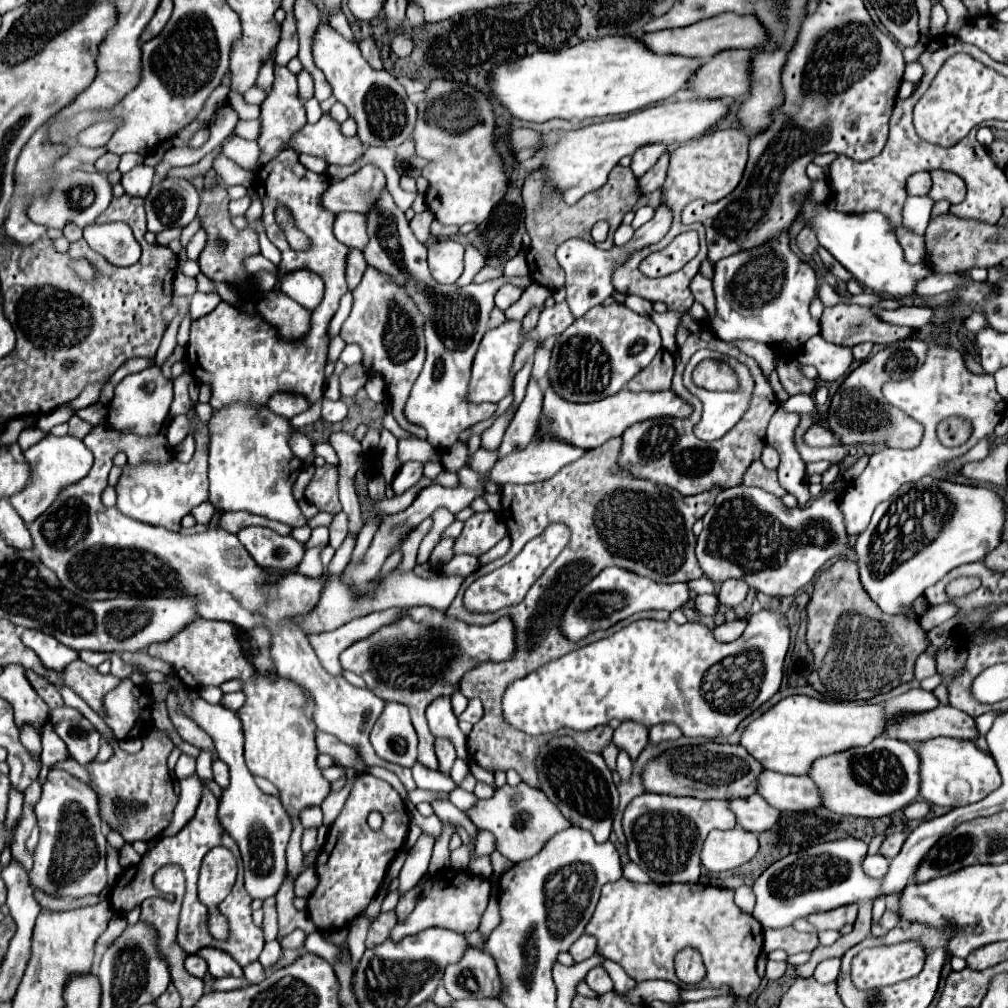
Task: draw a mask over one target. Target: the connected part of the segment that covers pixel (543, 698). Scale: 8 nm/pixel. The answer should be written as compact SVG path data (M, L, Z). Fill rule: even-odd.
M775 608L751 614L745 632L735 642L715 642L711 630L699 622L675 624L671 620L635 620L609 638L583 646L559 660L553 660L521 680L509 684L503 696L505 720L531 736L549 734L561 728L591 730L609 720L635 720L645 726L673 722L685 736L729 736L739 722L767 702L781 686L783 660L789 648L789 624Z

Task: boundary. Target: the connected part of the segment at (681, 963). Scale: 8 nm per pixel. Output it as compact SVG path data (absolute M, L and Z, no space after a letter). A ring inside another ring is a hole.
M681 950L677 956L675 956L675 970L677 970L677 976L681 982L687 982L687 984L697 984L705 978L705 966L703 966L703 960L699 958L699 952L697 950Z

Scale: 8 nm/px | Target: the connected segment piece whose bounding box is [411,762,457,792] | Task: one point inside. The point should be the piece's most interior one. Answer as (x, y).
(427, 779)

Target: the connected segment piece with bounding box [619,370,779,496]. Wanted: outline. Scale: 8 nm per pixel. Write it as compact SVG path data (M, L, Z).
M757 370L757 380L753 388L753 396L749 402L749 412L721 438L715 442L699 442L693 434L693 424L673 422L673 416L651 418L633 424L627 432L623 432L623 450L619 464L625 472L635 474L639 478L647 478L655 484L665 484L679 490L683 496L693 496L709 490L711 486L739 486L743 482L743 474L753 460L761 456L761 448L765 444L765 430L779 408L777 398L771 390L767 378Z

